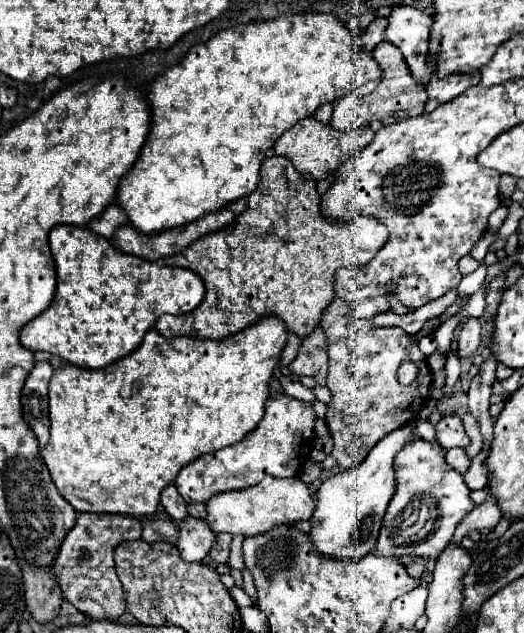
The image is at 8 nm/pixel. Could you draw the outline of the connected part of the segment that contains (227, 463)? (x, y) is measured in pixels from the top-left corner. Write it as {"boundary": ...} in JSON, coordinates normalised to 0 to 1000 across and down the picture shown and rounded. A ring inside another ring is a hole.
{"boundary":[[[521,624],[510,630],[506,656],[483,684],[441,706],[426,706],[353,735],[334,757],[334,769],[357,795],[395,795],[414,779],[483,769],[502,757],[502,750],[563,754],[574,735],[590,725],[601,662],[594,637],[552,624]]]}

